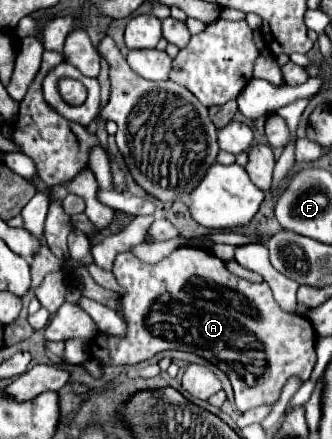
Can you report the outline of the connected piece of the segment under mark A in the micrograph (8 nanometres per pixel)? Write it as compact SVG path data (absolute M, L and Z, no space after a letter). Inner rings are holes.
M186 245L154 265L138 261L132 253L120 253L114 269L118 285L126 291L118 299L126 335L96 335L92 339L90 353L100 365L134 365L166 349L192 351L228 375L240 413L274 403L288 377L298 375L302 381L310 377L316 363L312 323L302 315L282 311L268 283L252 283L232 275L212 251ZM258 361L264 361L264 371L252 377L250 385L244 373L250 373L248 369Z

